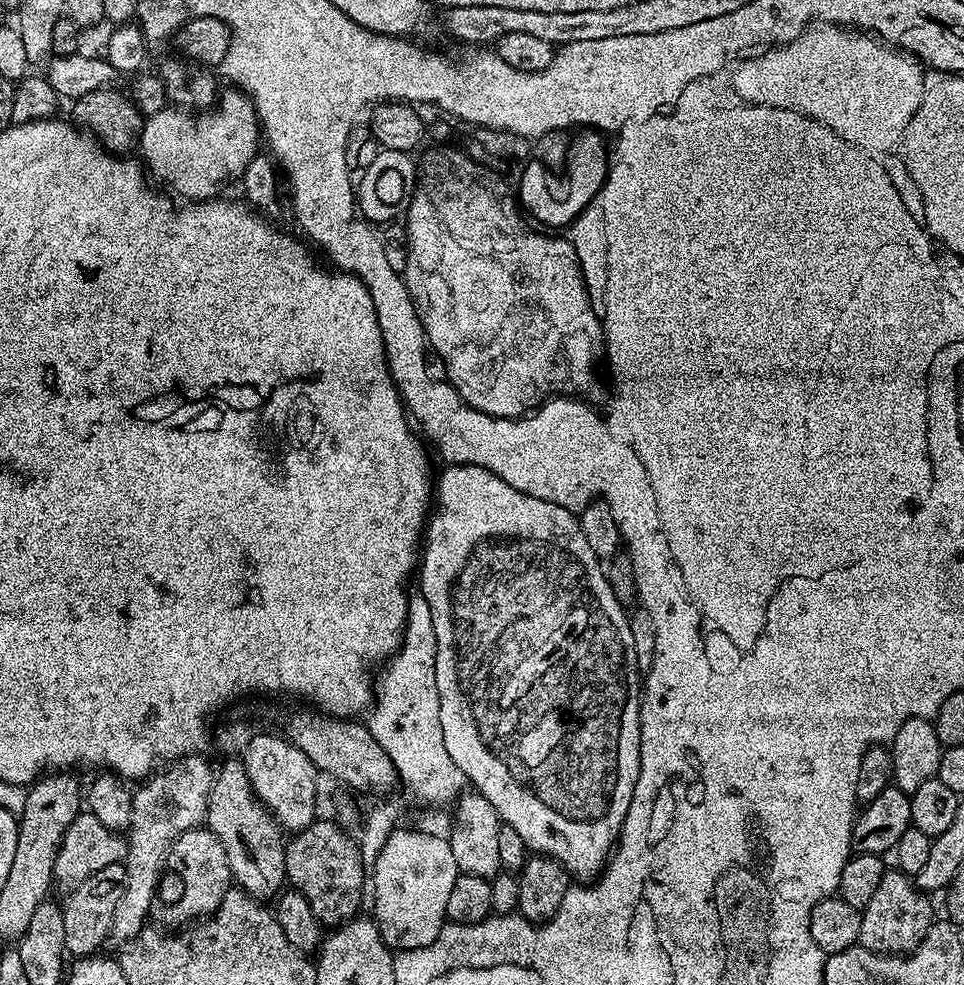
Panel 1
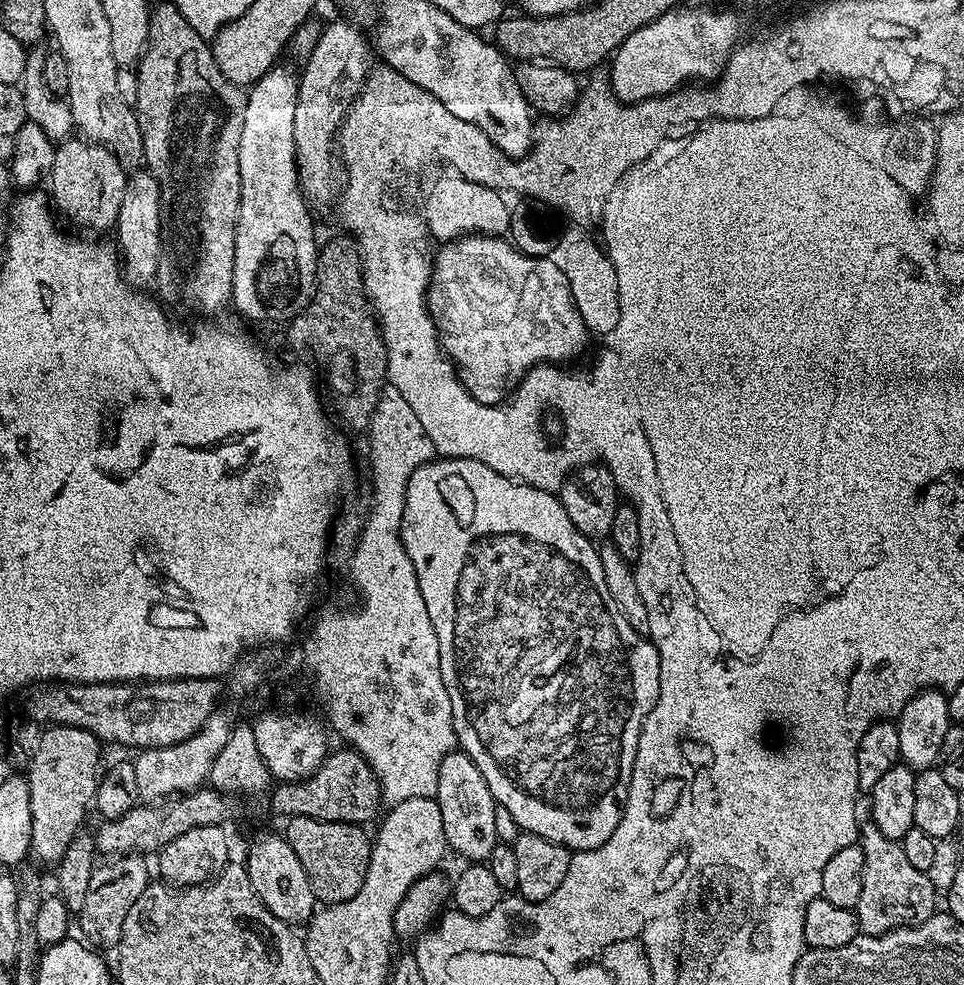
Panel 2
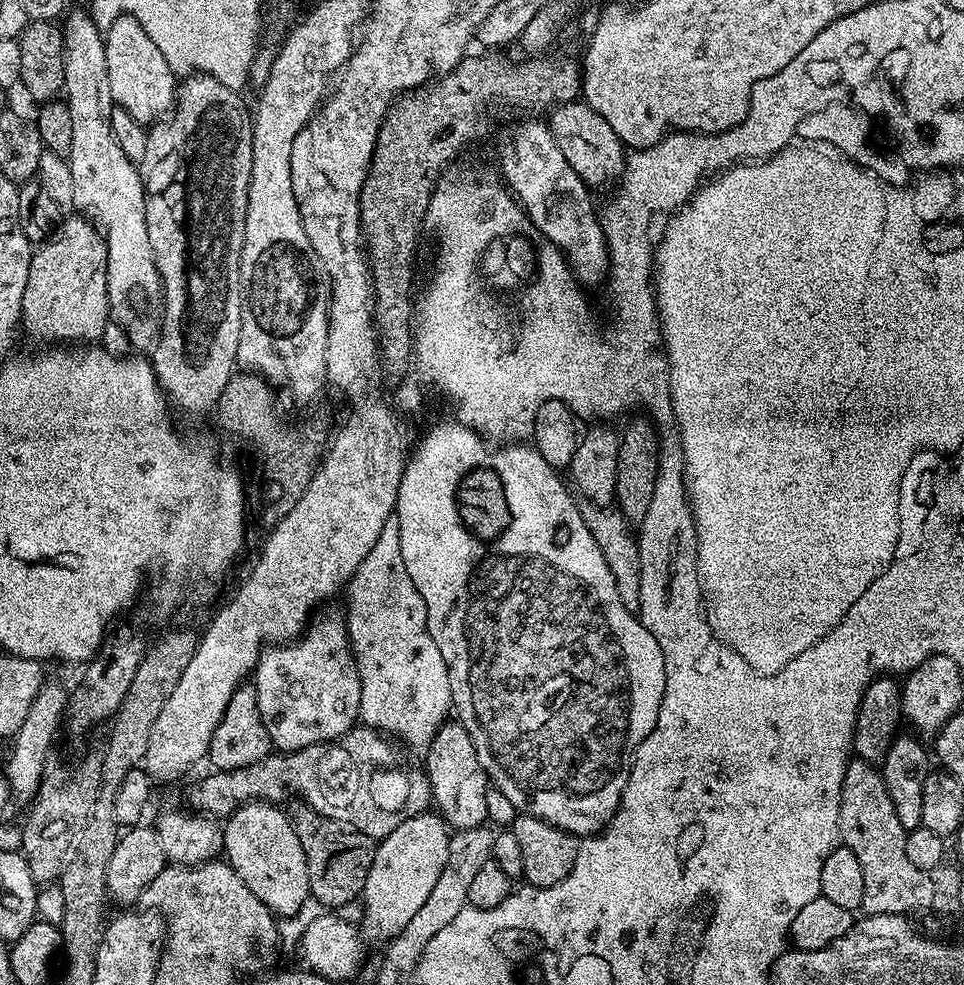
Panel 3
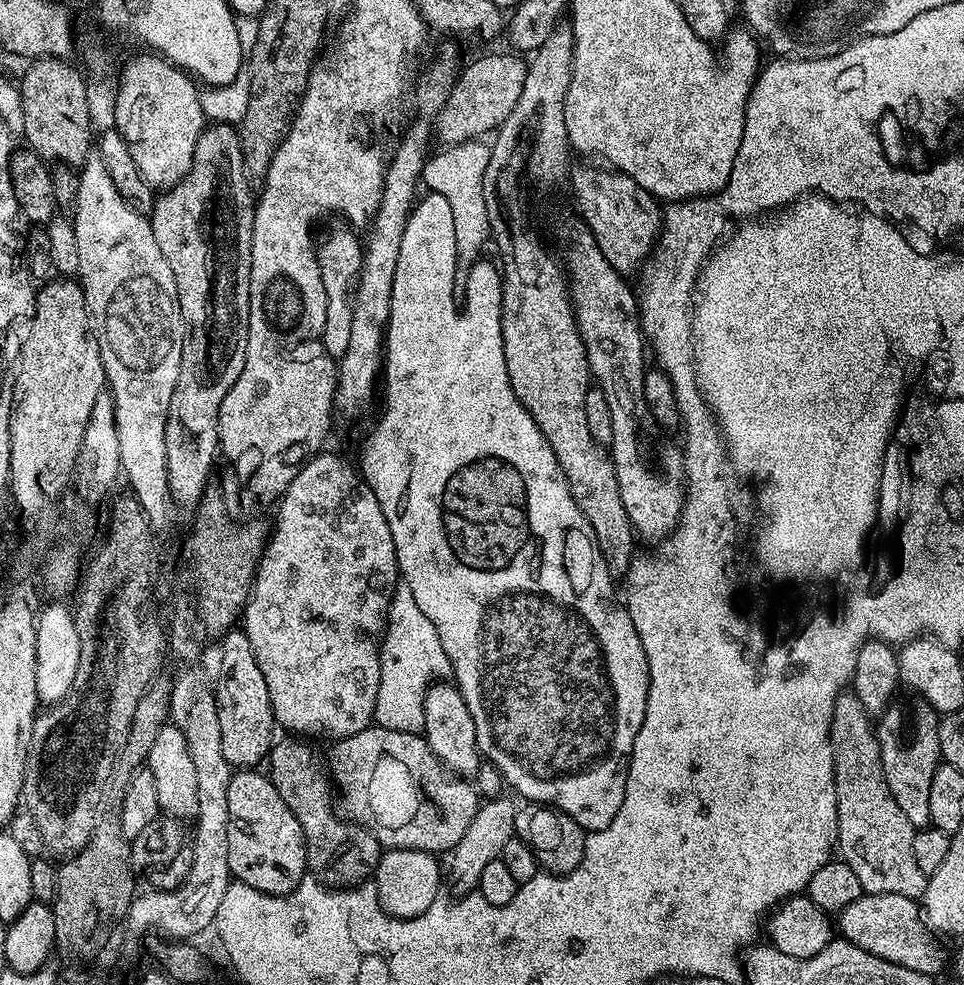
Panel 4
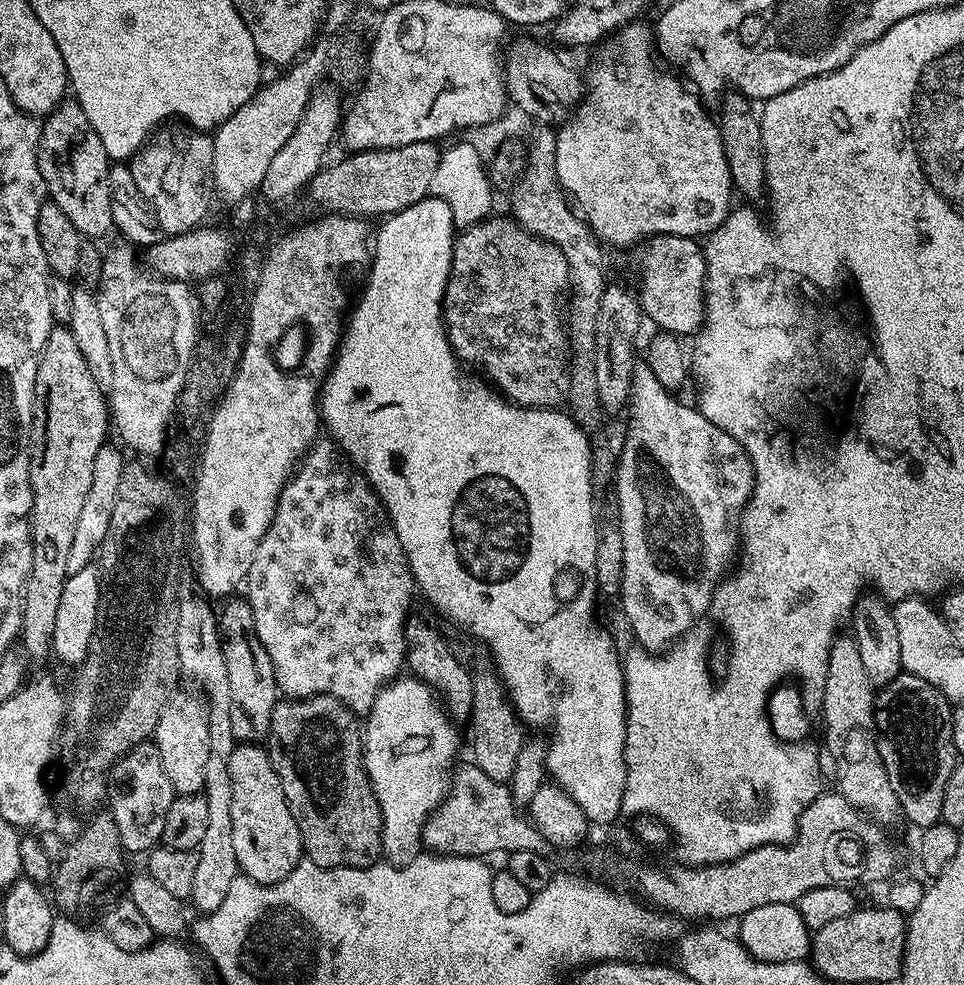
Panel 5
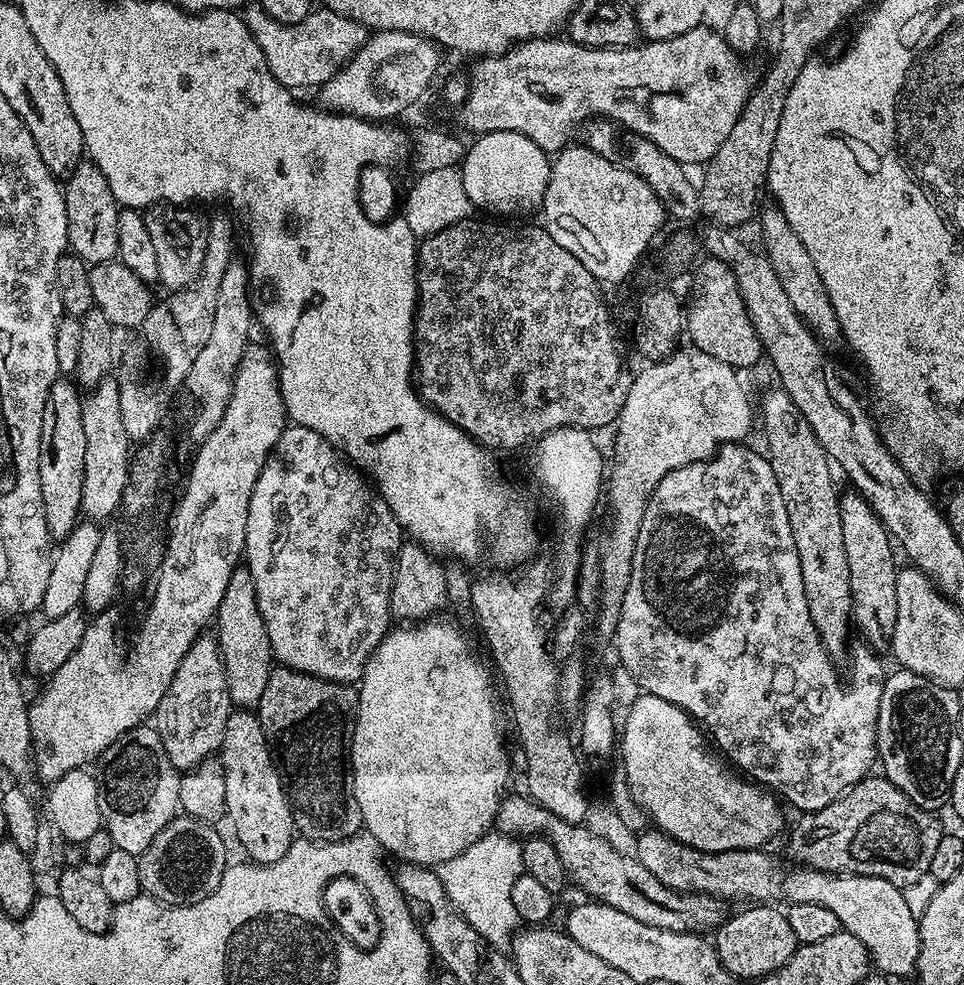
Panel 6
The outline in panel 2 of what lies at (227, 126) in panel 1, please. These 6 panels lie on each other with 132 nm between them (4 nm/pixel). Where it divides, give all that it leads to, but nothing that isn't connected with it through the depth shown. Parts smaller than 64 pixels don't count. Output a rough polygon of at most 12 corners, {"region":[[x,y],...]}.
{"region":[[129,179],[115,227],[122,276],[146,288],[159,273],[160,187]]}

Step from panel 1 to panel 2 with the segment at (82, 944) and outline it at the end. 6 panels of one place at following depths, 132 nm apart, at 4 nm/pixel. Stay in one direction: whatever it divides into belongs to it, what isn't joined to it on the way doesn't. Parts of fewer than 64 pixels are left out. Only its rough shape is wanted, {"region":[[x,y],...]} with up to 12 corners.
{"region":[[143,855],[97,867],[79,935],[115,949],[122,922],[150,883]]}

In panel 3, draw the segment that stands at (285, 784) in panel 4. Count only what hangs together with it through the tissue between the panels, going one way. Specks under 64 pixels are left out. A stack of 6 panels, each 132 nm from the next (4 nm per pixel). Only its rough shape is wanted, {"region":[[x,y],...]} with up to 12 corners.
{"region":[[303,802],[286,811],[311,899],[359,901],[377,841]]}

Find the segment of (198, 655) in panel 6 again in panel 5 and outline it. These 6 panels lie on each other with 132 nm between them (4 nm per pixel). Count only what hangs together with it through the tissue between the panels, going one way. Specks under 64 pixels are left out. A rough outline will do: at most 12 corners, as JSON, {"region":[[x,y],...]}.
{"region":[[174,692],[154,733],[173,793],[203,793],[208,710]]}

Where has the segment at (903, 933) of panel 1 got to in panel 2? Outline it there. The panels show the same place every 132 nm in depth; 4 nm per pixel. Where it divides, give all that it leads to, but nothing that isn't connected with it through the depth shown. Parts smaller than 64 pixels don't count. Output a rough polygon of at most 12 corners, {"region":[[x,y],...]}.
{"region":[[861,823],[865,936],[913,928],[938,911],[932,876],[899,840]]}

